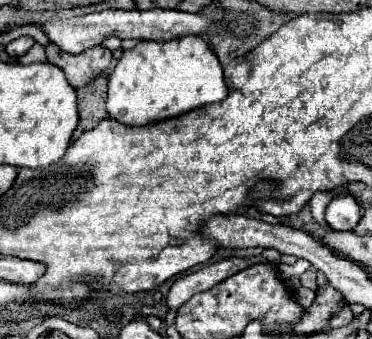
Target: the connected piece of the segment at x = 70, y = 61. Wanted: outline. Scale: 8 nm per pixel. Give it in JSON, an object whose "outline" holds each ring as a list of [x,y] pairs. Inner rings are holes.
{"outline":[[[48,44],[46,56],[50,64],[64,70],[70,86],[76,90],[92,78],[106,74],[112,64],[112,52],[102,46],[94,46],[82,54],[66,54],[56,44]]]}

